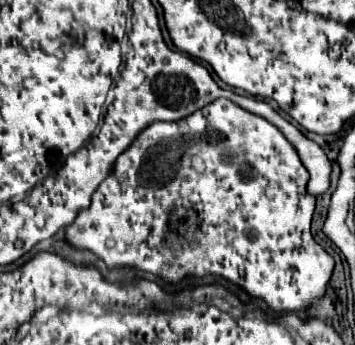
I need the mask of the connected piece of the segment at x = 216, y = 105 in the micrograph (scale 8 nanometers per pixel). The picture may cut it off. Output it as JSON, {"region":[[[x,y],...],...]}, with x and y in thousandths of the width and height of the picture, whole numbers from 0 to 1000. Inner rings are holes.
{"region":[[[608,287],[592,304],[580,304],[575,316],[558,316],[552,328],[541,328],[535,339],[518,339],[507,351],[485,351],[485,357],[439,351],[439,357],[417,362],[383,397],[383,409],[349,443],[338,443],[338,455],[327,461],[327,478],[315,478],[315,501],[282,530],[282,542],[270,548],[270,565],[259,565],[259,594],[248,606],[225,606],[225,617],[214,623],[214,641],[203,652],[180,658],[180,681],[186,681],[186,699],[208,722],[259,728],[265,739],[276,739],[299,762],[304,780],[372,774],[372,780],[394,780],[394,786],[417,786],[428,797],[445,797],[468,820],[501,820],[518,803],[614,797],[614,803],[670,826],[704,861],[749,872],[761,884],[761,896],[851,901],[918,855],[918,826],[924,826],[935,780],[941,780],[941,751],[907,722],[907,713],[873,675],[873,641],[879,641],[890,577],[862,554],[862,530],[868,530],[868,496],[851,478],[851,467],[839,461],[834,432],[806,409],[806,397],[766,357],[755,357],[749,345],[738,345],[715,328],[687,322],[682,310],[659,304],[642,287]],[[535,594],[552,600],[563,612],[563,629],[580,641],[580,670],[558,670],[558,699],[518,699],[513,681],[490,670],[496,646],[524,629],[524,606]]]}

